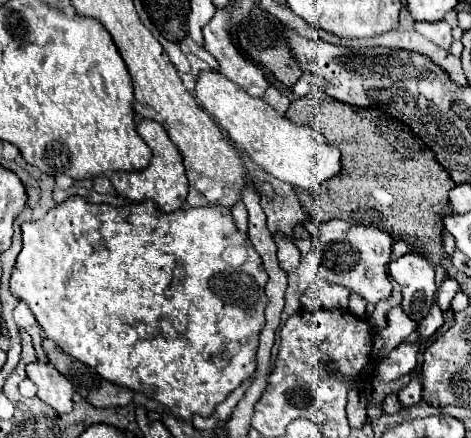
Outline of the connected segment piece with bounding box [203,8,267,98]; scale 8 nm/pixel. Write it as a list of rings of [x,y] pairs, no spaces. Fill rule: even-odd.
[[[219,8],[215,16],[209,20],[209,24],[203,26],[205,50],[209,50],[217,58],[221,74],[225,74],[235,84],[243,86],[251,96],[263,98],[263,92],[267,90],[267,80],[263,76],[263,70],[237,52],[225,28],[227,22],[229,22],[229,12]]]

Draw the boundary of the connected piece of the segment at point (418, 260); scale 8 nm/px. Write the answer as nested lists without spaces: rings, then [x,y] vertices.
[[[405,254],[391,262],[389,270],[393,280],[397,280],[401,286],[403,312],[411,320],[421,320],[427,316],[437,290],[433,264],[425,264],[425,258],[419,254]]]

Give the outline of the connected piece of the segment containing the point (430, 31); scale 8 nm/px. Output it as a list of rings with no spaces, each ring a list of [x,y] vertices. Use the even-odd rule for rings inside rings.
[[[445,20],[439,22],[415,22],[415,30],[419,34],[423,34],[425,38],[429,38],[431,42],[435,42],[441,48],[449,48],[451,46],[451,26]]]

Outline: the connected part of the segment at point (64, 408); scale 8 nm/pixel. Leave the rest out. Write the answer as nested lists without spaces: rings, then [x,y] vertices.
[[[33,362],[27,366],[27,376],[37,386],[37,396],[55,408],[57,412],[71,412],[73,410],[73,384],[59,374],[51,364]]]

